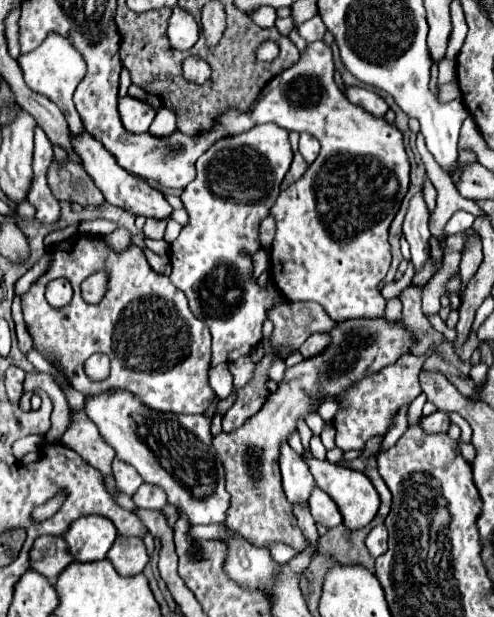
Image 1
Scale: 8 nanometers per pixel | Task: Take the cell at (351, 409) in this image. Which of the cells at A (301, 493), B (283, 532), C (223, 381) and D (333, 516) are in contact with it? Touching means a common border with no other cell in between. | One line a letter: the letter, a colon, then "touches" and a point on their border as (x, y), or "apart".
A: apart
B: touches (373, 373)
C: apart
D: apart

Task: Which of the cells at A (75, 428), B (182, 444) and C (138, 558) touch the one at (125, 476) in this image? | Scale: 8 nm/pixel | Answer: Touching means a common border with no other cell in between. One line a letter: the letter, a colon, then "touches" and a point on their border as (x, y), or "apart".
A: touches (112, 475)
B: touches (132, 466)
C: apart

